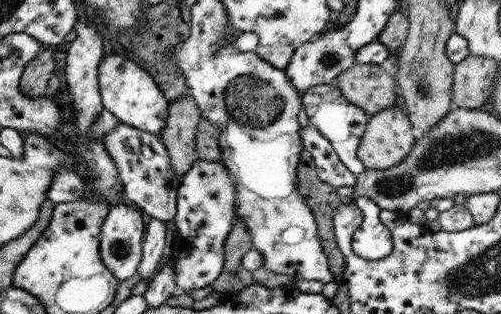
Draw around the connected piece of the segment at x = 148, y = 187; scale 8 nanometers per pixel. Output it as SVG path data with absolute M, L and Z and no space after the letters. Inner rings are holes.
M119 123L103 139L105 150L115 162L125 201L136 204L143 213L159 221L172 221L176 216L180 178L175 176L171 158L160 136Z

